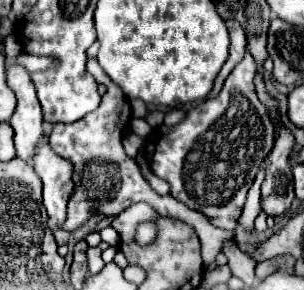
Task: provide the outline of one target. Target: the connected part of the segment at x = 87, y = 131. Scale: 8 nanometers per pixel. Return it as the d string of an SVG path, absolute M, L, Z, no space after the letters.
M97 60L87 62L87 70L97 78L99 84L107 86L107 92L103 94L103 100L99 108L85 118L73 122L73 124L53 124L53 130L49 134L49 146L53 152L73 164L73 194L69 198L69 208L67 208L67 220L63 224L63 230L77 230L81 228L89 218L93 216L117 216L125 208L129 208L135 202L147 202L151 204L161 216L171 216L177 220L183 220L191 224L199 232L201 248L203 248L203 260L205 266L215 260L215 256L221 252L223 240L233 238L233 232L223 232L221 228L215 228L207 224L205 216L199 216L199 212L191 212L185 204L175 200L173 196L159 196L147 180L143 180L139 166L135 164L133 158L129 158L123 150L121 138L131 122L131 106L129 100L123 96L121 88L109 80L109 76L99 68Z

